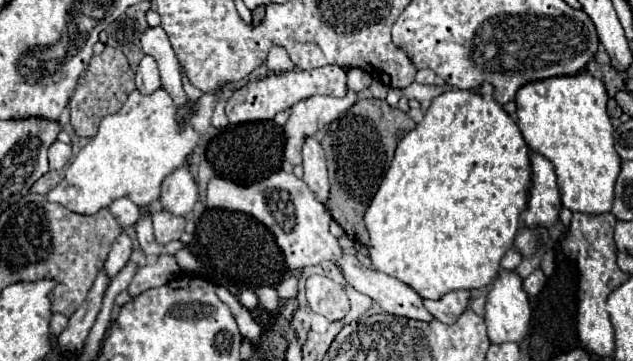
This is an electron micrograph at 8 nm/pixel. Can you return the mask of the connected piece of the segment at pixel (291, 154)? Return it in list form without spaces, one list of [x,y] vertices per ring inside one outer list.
[[[347,89],[345,97],[313,95],[313,97],[307,97],[307,99],[299,101],[297,105],[293,105],[291,117],[289,117],[287,125],[285,125],[285,135],[287,135],[285,159],[291,165],[299,165],[301,163],[303,139],[307,135],[315,135],[317,129],[321,129],[323,125],[337,119],[357,99],[359,99],[359,95],[355,91],[351,91],[351,89]]]

